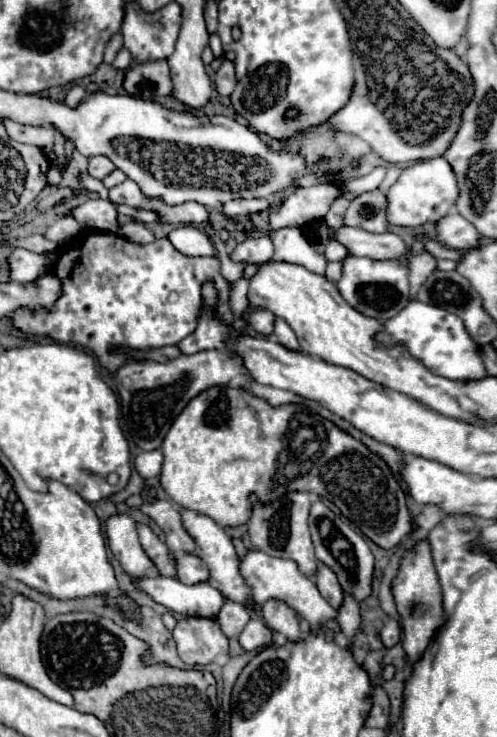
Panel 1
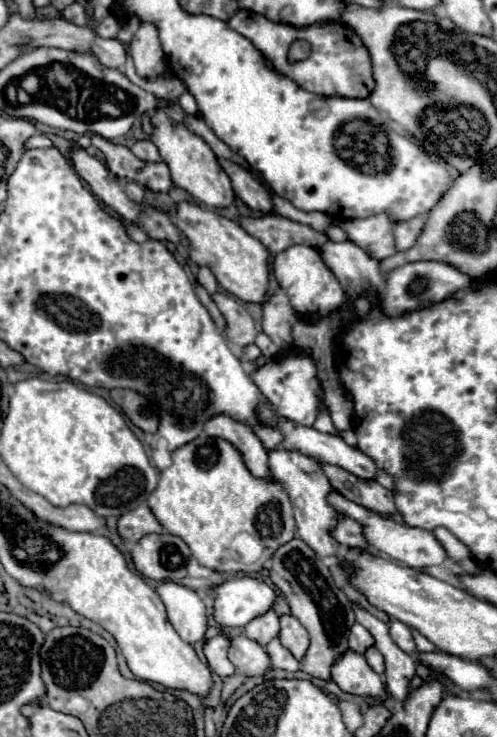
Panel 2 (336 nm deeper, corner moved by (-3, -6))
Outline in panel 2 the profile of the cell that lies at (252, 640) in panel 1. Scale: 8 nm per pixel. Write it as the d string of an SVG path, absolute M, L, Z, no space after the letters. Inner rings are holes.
M274 638L268 646L266 646L266 652L270 656L270 662L274 668L282 668L282 670L290 670L290 672L296 672L300 668L300 662L280 644L278 638Z

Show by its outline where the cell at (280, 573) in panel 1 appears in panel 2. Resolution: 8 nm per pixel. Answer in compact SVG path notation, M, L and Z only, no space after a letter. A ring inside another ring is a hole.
M346 650L336 662L332 664L332 680L350 694L358 696L374 696L378 700L384 698L384 684L382 678L366 664L362 654L354 650Z

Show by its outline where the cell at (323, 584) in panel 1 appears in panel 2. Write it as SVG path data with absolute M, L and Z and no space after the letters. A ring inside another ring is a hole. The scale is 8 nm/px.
M354 622L354 624L350 626L350 632L348 632L348 644L350 644L352 650L364 654L364 650L366 650L368 646L372 646L374 640L372 640L372 636L368 634L368 630L366 630L362 624Z

